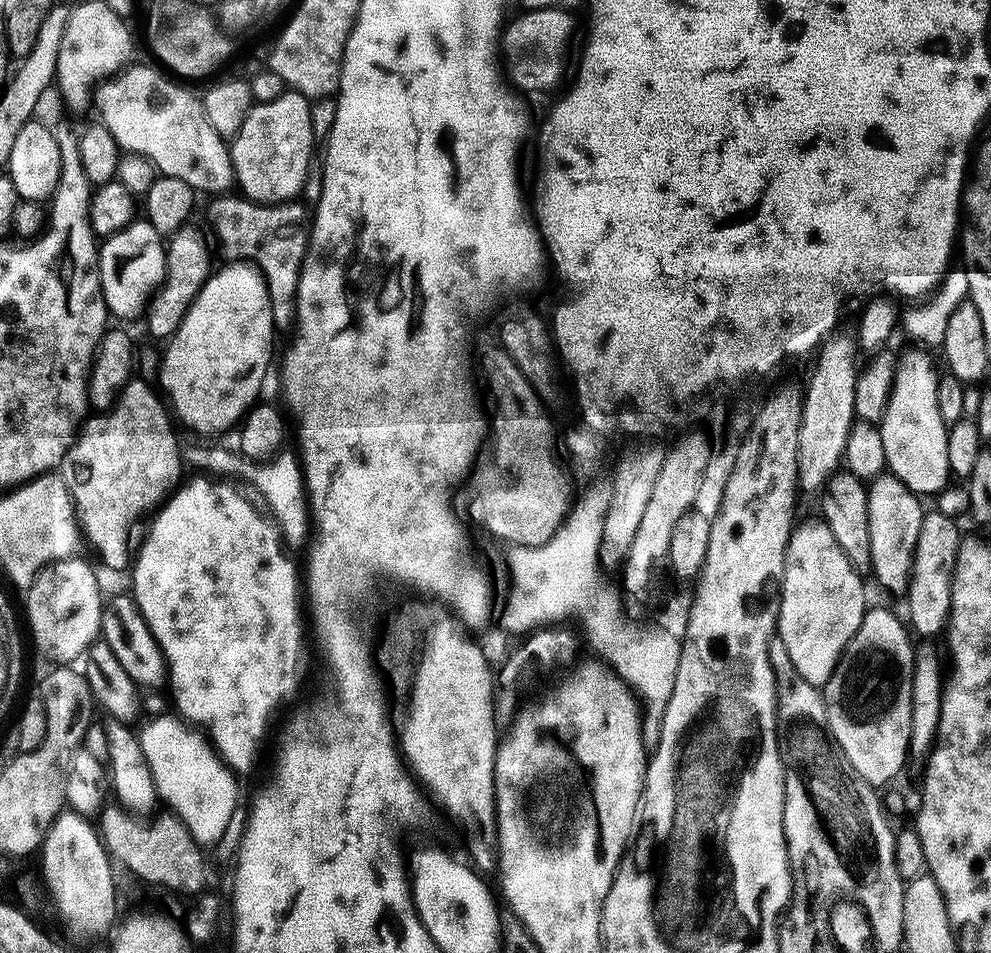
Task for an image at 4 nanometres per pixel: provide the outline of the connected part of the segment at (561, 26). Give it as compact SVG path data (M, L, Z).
M563 8L527 9L521 13L517 20L507 21L498 41L502 64L508 67L507 79L517 89L544 92L554 87L564 72L564 51L572 40L573 13Z

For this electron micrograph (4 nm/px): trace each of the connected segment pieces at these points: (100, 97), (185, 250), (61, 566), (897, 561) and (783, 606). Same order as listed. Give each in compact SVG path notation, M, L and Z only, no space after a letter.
M134 64L101 81L93 91L97 117L110 130L121 151L146 157L161 175L180 178L197 193L229 191L235 181L231 151L207 121L203 101L168 80L165 73Z
M193 226L179 228L166 240L166 255L164 257L164 283L152 293L147 309L142 317L143 323L148 323L148 332L156 340L167 341L178 330L182 318L190 310L194 298L202 290L208 280L214 265L208 257L208 246L204 236Z
M76 559L56 560L52 564L47 564L36 575L36 580L26 589L28 628L32 631L32 640L46 655L53 656L56 662L79 661L88 651L88 647L101 635L102 595L100 596L100 584L96 581L95 570L86 561Z
M882 474L869 483L867 517L870 519L871 564L873 577L892 594L907 593L911 584L915 550L926 513L921 499L896 476Z
M804 524L793 527L792 537L788 543L788 553L784 563L784 577L780 583L780 617L776 620L778 638L790 653L790 662L794 662L794 670L806 678L815 688L823 689L834 674L836 664L844 647L854 638L858 626L866 611L864 604L864 584L861 573L854 570L850 558L842 554L842 546L838 546L838 538L829 530L827 524Z

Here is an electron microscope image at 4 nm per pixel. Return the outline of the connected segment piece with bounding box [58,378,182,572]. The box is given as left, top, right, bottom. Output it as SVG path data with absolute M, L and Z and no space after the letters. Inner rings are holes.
M139 378L128 380L116 403L108 411L89 415L81 423L58 469L60 477L66 482L66 490L72 499L76 522L83 539L89 540L93 550L100 555L101 562L116 572L122 571L123 568L125 571L130 564L128 531L131 530L132 523L143 512L155 509L181 479L181 441L176 438L176 432L172 429L174 420L161 393L153 385L152 388Z

